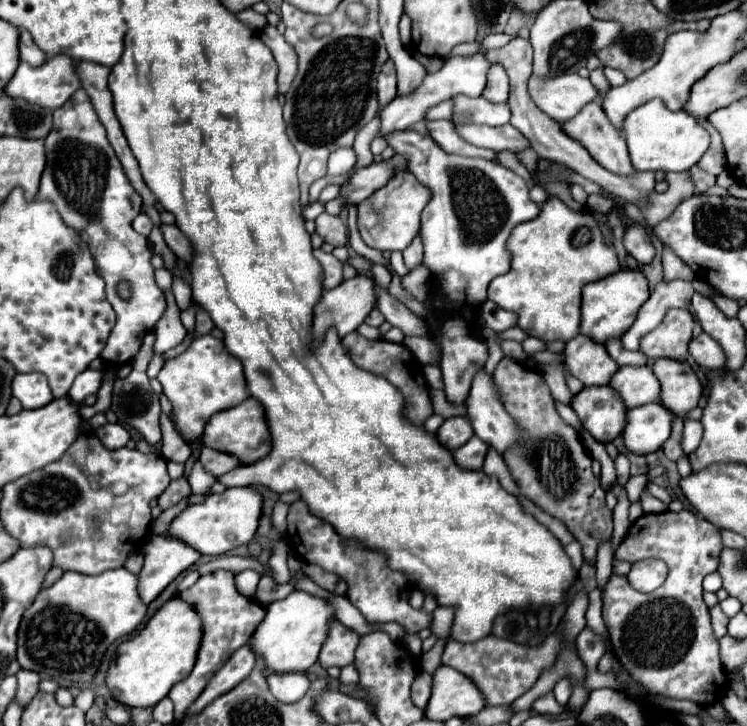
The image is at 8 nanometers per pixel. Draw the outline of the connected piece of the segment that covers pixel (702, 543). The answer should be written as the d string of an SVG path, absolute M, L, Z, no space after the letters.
M682 509L680 513L664 511L664 515L642 515L636 523L632 523L630 531L632 533L628 533L618 547L616 557L630 563L642 559L662 559L668 565L668 577L664 585L652 593L640 593L632 589L630 583L618 575L612 575L610 581L604 585L602 617L610 635L614 655L626 669L630 669L630 677L646 691L672 699L688 699L700 707L712 707L720 703L728 691L728 671L722 667L722 661L718 657L718 639L714 637L710 613L702 599L702 579L718 569L720 551L724 549L720 531L688 509Z

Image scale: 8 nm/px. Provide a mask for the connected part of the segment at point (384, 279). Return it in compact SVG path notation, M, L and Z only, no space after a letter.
M372 263L372 271L374 271L374 275L376 275L376 279L378 279L378 283L380 283L381 286L387 288L390 285L392 275L390 274L390 271L384 267L384 265Z

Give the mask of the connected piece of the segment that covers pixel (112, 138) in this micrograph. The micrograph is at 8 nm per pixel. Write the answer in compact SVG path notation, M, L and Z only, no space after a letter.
M84 61L84 63L80 63L80 67L78 67L78 75L80 75L80 81L82 81L84 91L86 91L86 93L90 95L90 99L92 99L92 105L94 105L94 109L96 109L96 113L98 113L98 117L100 117L100 121L102 121L102 125L106 127L108 141L110 141L110 145L114 147L116 157L120 159L120 163L122 163L122 167L124 167L126 177L130 179L130 183L132 183L132 187L136 189L136 193L142 197L144 205L156 207L156 203L158 203L158 201L156 201L156 197L150 193L150 189L146 187L146 183L144 183L144 179L142 179L142 175L140 175L140 169L138 169L138 161L134 159L134 155L132 155L132 151L130 151L130 147L128 147L128 143L126 143L126 139L124 139L124 133L122 133L122 129L120 129L120 123L118 123L116 115L114 115L114 107L112 107L112 93L110 93L110 89L108 89L108 75L110 75L110 67L104 67L104 65L98 65L98 63L88 63L88 61Z

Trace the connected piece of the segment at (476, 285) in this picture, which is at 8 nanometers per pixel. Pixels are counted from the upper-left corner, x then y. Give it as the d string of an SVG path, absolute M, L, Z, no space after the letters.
M412 129L388 133L384 139L406 159L416 179L432 189L432 201L422 211L422 263L436 277L438 291L450 303L452 313L474 321L472 313L486 301L488 283L510 269L506 241L512 229L522 221L534 219L540 213L540 205L530 199L526 181L498 161L450 155L428 133Z

